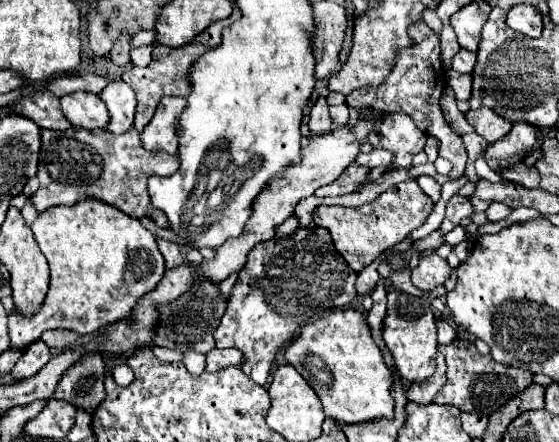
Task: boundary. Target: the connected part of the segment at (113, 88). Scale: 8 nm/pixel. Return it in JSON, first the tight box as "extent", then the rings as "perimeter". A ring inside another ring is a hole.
{"extent":[100,82,136,134],"perimeter":[[[110,82],[100,92],[102,102],[108,106],[110,112],[110,124],[108,130],[112,134],[124,134],[134,124],[134,112],[136,112],[136,94],[126,82]]]}

